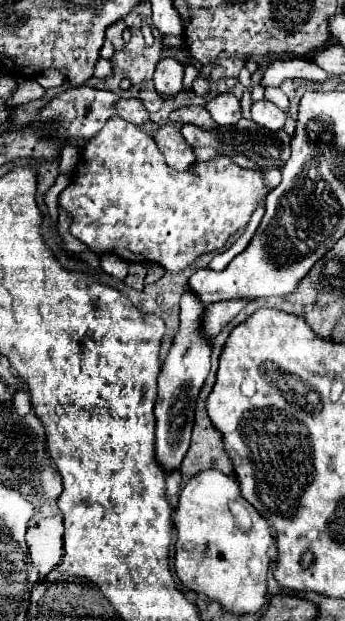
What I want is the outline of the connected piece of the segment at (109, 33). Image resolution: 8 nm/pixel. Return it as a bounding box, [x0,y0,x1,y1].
[106,20,126,50]

